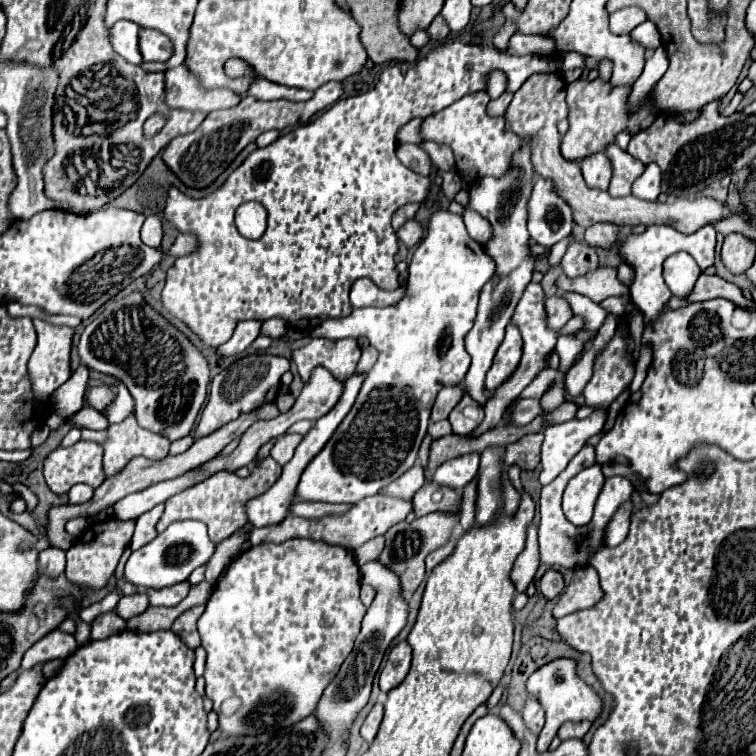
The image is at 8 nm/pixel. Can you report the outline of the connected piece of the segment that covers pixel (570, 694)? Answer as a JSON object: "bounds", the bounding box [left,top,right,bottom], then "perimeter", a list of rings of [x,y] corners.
{"bounds":[526,658,602,752],"perimeter":[[[556,658],[544,666],[540,666],[526,682],[526,690],[532,690],[532,696],[542,704],[542,708],[546,710],[546,724],[538,736],[538,752],[546,752],[548,746],[552,742],[552,738],[556,736],[558,728],[572,720],[572,722],[580,722],[580,720],[594,720],[602,708],[602,700],[596,696],[596,692],[590,690],[590,686],[578,676],[576,672],[576,660],[572,658]]]}

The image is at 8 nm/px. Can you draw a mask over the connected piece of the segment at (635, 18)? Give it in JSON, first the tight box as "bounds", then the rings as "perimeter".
{"bounds":[610,6,646,34],"perimeter":[[[632,6],[632,8],[622,8],[610,14],[610,30],[612,34],[628,34],[632,28],[642,24],[646,20],[644,10]]]}

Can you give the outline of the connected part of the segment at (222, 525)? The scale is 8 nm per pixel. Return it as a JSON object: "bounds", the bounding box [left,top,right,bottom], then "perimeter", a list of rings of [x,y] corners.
{"bounds":[156,458,282,544],"perimeter":[[[266,458],[266,460],[260,460],[252,464],[250,468],[250,474],[252,476],[260,476],[260,478],[254,478],[254,480],[242,480],[240,476],[234,476],[232,472],[220,472],[220,474],[214,474],[202,482],[198,482],[196,486],[190,486],[188,490],[182,490],[178,494],[174,494],[172,498],[166,500],[165,510],[158,520],[158,526],[156,530],[162,532],[164,528],[168,528],[170,522],[175,520],[194,519],[200,520],[208,526],[208,536],[214,544],[222,542],[224,538],[232,536],[238,528],[242,528],[246,524],[246,514],[244,514],[244,504],[246,500],[250,498],[256,498],[260,494],[264,494],[280,477],[282,472],[282,466],[272,460],[272,458]]]}

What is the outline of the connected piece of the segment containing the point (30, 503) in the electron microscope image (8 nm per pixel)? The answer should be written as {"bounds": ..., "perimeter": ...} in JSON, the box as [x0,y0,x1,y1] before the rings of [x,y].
{"bounds":[12,483,38,512],"perimeter":[[[15,483],[12,487],[14,490],[22,494],[22,498],[26,500],[26,510],[28,510],[28,512],[32,512],[32,510],[34,510],[34,506],[36,506],[36,502],[38,502],[38,500],[36,500],[36,496],[34,496],[34,494],[32,494],[32,492],[30,492],[30,490],[28,490],[28,488],[23,484]]]}

